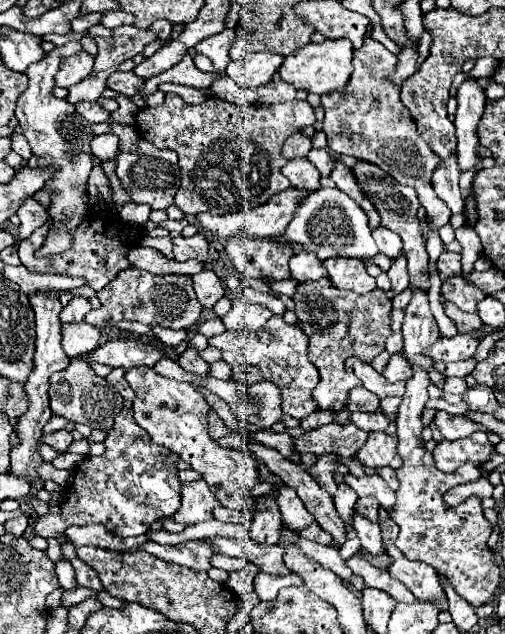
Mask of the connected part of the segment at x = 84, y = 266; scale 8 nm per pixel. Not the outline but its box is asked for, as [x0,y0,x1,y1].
[18,159,144,291]

